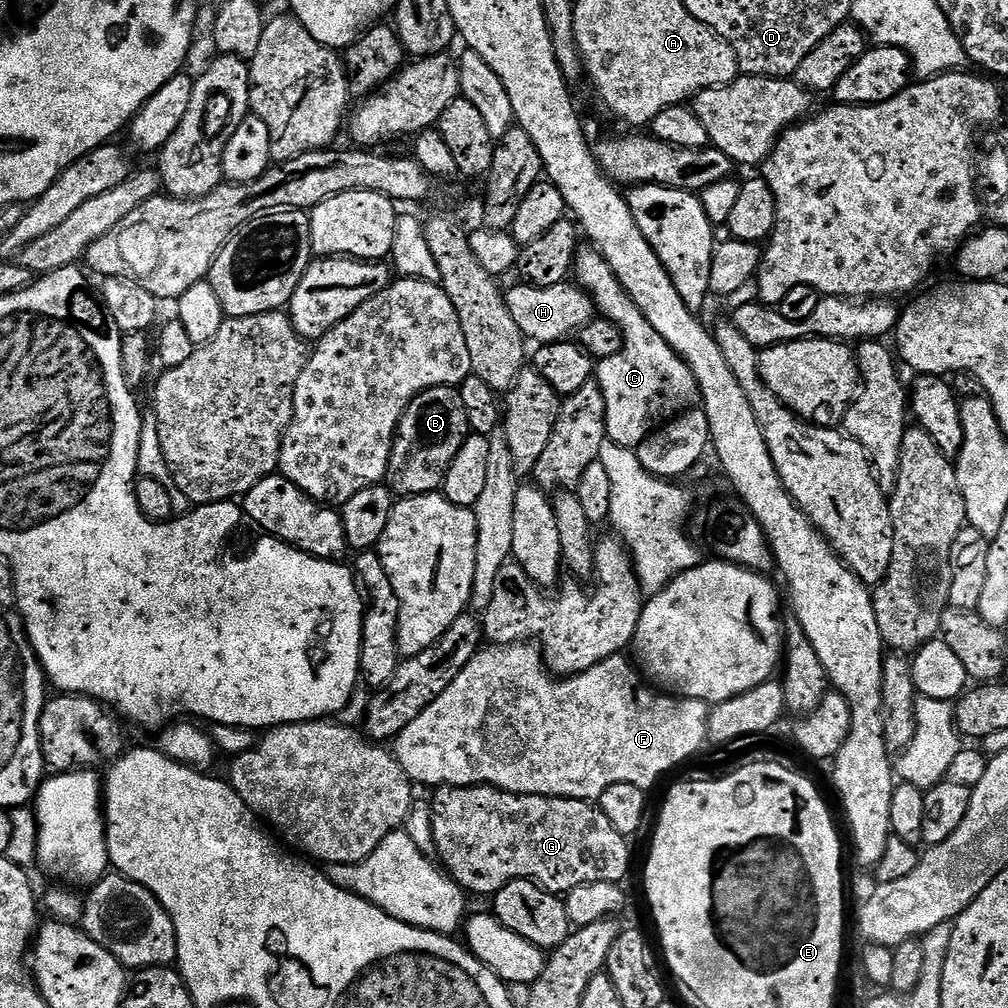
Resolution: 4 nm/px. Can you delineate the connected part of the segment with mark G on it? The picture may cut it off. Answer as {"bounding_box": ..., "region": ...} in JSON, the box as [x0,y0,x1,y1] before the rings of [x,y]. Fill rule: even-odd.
{"bounding_box":[432,786,632,894],"region":[[[444,786],[437,792],[440,792],[436,796],[440,805],[435,805],[432,813],[432,838],[436,842],[436,852],[444,859],[443,867],[446,869],[447,875],[455,880],[461,889],[467,890],[469,893],[472,891],[495,894],[512,880],[530,880],[547,888],[550,892],[567,894],[583,884],[593,884],[594,882],[620,884],[623,876],[628,872],[628,863],[632,860],[631,854],[628,853],[629,841],[622,834],[618,834],[618,830],[614,830],[614,826],[610,826],[610,818],[606,818],[606,814],[602,814],[602,810],[595,803],[586,800],[567,800],[561,796],[520,796],[517,792],[504,792],[501,788],[487,786],[470,788]]]}

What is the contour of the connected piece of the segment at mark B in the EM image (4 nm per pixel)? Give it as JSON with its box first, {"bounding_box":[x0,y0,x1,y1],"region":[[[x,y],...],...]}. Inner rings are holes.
{"bounding_box":[387,387,470,497],"region":[[[455,387],[428,388],[410,402],[396,427],[392,453],[388,463],[387,487],[397,497],[424,496],[444,483],[448,463],[458,454],[470,435],[466,410]]]}

